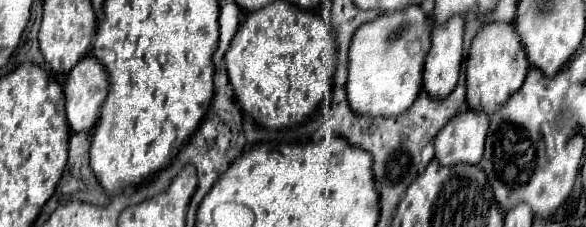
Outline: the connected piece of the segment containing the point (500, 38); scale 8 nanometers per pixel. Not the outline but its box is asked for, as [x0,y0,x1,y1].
[467,22,529,116]

